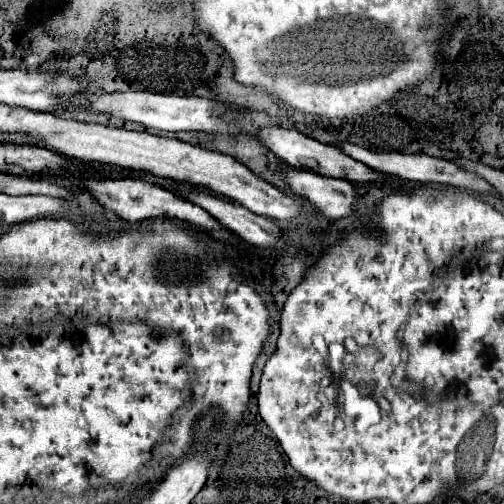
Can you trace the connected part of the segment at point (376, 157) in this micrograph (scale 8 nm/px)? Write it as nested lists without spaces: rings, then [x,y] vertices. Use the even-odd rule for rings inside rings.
[[[340,142],[340,144],[332,144],[334,148],[338,148],[340,152],[344,152],[346,156],[366,164],[368,168],[380,172],[380,174],[388,174],[388,176],[398,176],[404,180],[414,180],[414,182],[422,182],[422,184],[442,184],[442,186],[454,186],[454,188],[468,188],[474,192],[494,192],[494,188],[480,176],[470,174],[466,170],[460,170],[456,164],[448,162],[448,160],[438,160],[426,154],[400,154],[400,152],[372,152],[372,150],[364,150],[362,146],[354,146],[352,142]]]

